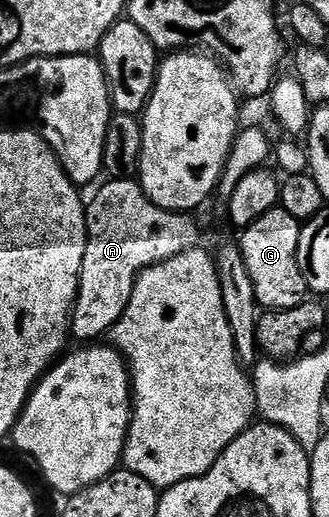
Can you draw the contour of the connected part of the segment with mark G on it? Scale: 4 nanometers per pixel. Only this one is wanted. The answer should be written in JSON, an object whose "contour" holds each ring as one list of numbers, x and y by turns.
{"contour":[[276,208,265,216,261,216,252,226,248,226,242,231,241,249,245,268,249,268,249,280,253,280,253,292,264,311,297,308,297,304,301,304,308,297,307,282,303,279,303,273,299,267,300,229,301,223,296,218,289,216,289,212]]}

